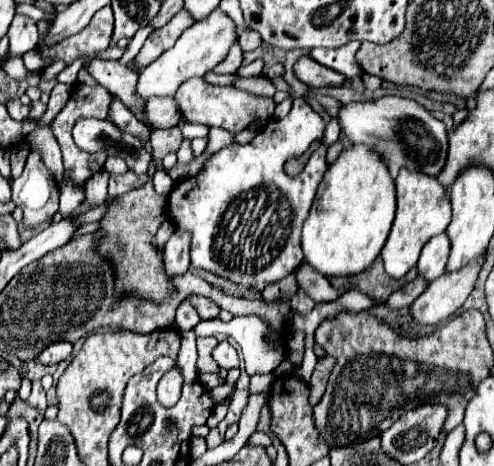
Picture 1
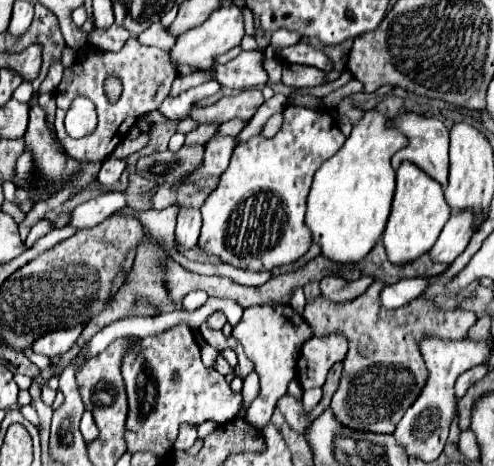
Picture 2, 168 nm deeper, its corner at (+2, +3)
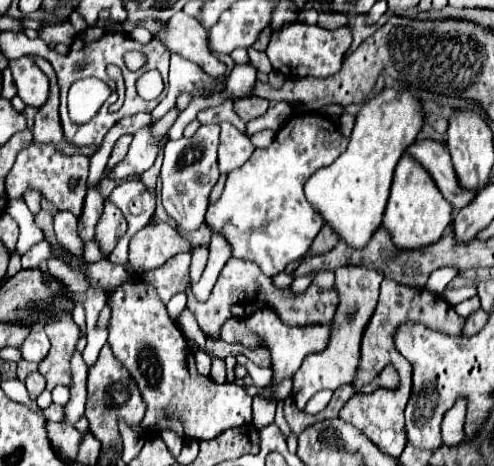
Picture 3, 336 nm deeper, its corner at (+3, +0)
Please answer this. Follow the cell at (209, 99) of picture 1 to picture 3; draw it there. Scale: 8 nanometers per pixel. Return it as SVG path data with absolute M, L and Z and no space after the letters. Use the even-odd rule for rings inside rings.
M244 97L234 101L234 111L240 115L242 121L250 121L254 117L264 115L268 109L268 101L262 97Z

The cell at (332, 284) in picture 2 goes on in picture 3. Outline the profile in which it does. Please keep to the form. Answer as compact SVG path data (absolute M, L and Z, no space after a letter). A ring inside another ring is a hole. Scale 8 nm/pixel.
M340 267L336 269L336 283L334 289L338 291L340 305L336 307L336 315L332 321L332 333L330 341L324 351L312 353L304 359L302 367L294 375L294 389L292 397L298 409L304 409L306 401L322 391L322 389L336 389L344 383L352 383L354 373L358 369L358 357L360 357L360 337L368 323L368 319L374 313L374 307L378 303L378 291L382 283L382 273L370 271L366 267Z

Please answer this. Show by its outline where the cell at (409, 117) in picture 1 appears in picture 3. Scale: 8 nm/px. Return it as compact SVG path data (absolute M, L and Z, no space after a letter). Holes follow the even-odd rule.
M418 139L416 143L412 143L406 149L406 155L410 155L414 161L418 161L434 177L440 193L444 195L444 199L448 199L452 203L452 207L462 209L476 195L472 191L468 193L468 191L460 189L460 185L456 181L456 173L450 163L450 153L446 149L446 143L440 143L434 139Z

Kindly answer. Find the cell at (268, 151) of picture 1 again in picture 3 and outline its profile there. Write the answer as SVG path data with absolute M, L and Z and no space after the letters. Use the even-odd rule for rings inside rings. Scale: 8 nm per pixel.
M294 113L288 119L288 123L280 127L270 147L256 149L242 167L228 173L222 197L206 211L206 225L212 233L220 233L226 237L232 249L232 257L256 263L268 277L282 273L290 261L296 261L306 255L316 233L324 225L322 217L306 201L302 187L314 171L318 171L324 165L330 165L346 149L346 145L348 139L322 113Z

